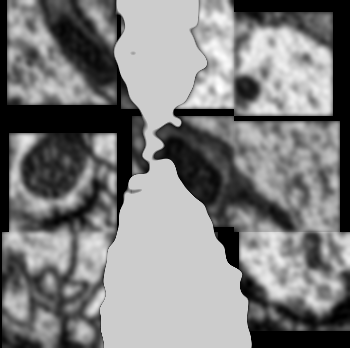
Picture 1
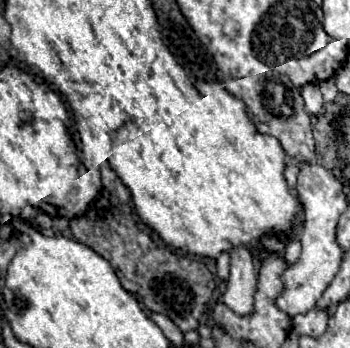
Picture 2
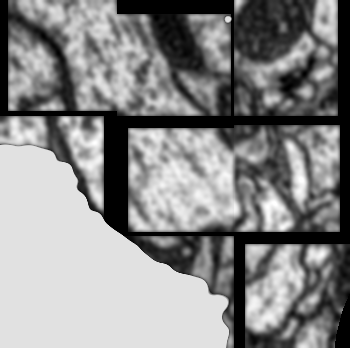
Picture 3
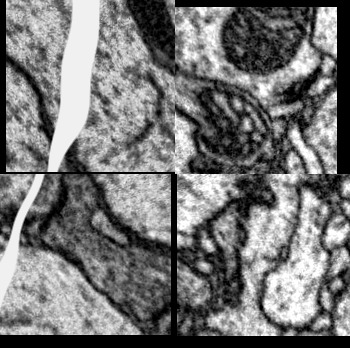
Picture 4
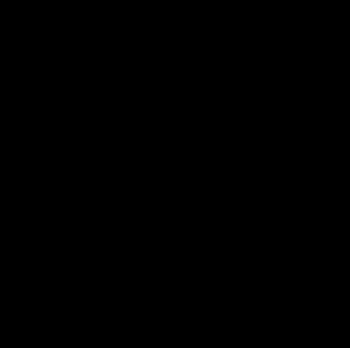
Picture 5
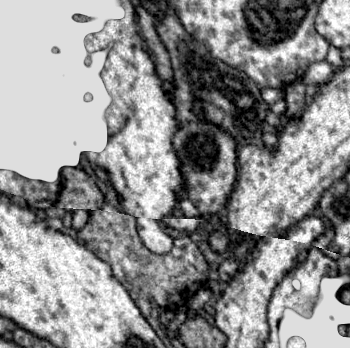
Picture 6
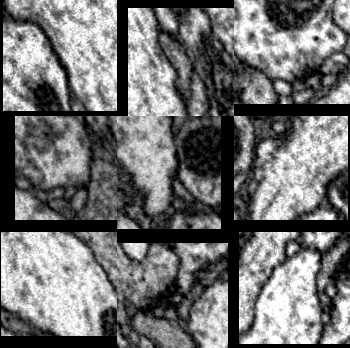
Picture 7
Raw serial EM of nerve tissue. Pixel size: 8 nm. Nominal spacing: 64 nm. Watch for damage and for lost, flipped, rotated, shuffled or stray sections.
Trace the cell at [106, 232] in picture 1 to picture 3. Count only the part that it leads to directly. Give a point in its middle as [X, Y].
[267, 303]

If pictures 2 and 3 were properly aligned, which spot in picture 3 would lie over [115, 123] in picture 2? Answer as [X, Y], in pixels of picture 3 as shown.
[113, 99]

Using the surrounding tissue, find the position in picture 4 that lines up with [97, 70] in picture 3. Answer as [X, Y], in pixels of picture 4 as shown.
[99, 109]

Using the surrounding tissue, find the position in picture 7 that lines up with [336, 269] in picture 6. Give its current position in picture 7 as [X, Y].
[323, 261]

